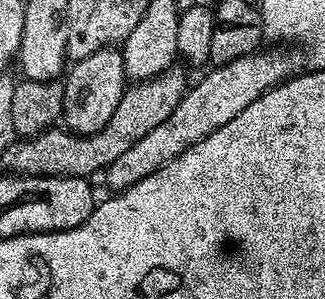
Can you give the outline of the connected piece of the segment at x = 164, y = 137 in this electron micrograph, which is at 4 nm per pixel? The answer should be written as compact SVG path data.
M281 46L269 47L273 48L266 47L254 52L252 56L235 58L230 64L210 67L210 72L186 91L179 106L171 110L164 122L159 122L159 126L155 126L151 134L139 138L139 142L135 142L131 150L126 150L120 158L115 158L115 162L111 162L104 176L106 182L113 187L112 191L121 192L125 188L135 186L135 182L147 178L147 174L155 174L155 170L162 168L174 156L181 156L183 150L207 138L207 134L211 134L219 126L231 122L231 118L235 118L235 114L240 114L245 107L251 106L255 98L259 98L282 80L288 80L290 76L302 71L300 55L292 56L291 53L284 52L281 49L284 47Z

